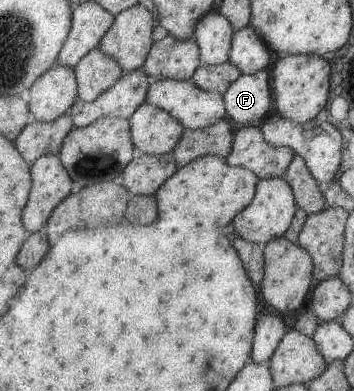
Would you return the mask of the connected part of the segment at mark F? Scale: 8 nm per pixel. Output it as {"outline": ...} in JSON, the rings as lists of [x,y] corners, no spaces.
{"outline":[[[266,70],[238,76],[221,95],[226,118],[247,126],[266,116],[272,102],[268,78]]]}

